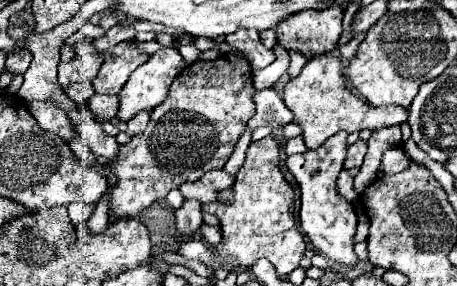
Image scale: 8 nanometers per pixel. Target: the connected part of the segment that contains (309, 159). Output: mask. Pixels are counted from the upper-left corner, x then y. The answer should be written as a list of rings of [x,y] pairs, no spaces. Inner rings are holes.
[[[340,131],[340,133],[332,135],[316,151],[304,151],[298,155],[290,155],[286,159],[286,167],[294,175],[298,187],[300,187],[300,193],[302,193],[300,195],[300,215],[298,215],[302,233],[308,235],[310,243],[322,255],[326,255],[338,263],[354,265],[358,261],[358,257],[354,253],[352,237],[356,233],[358,217],[354,213],[352,203],[346,201],[336,189],[336,177],[344,169],[344,159],[346,159],[346,151],[348,151],[346,137],[348,137],[348,133]]]

